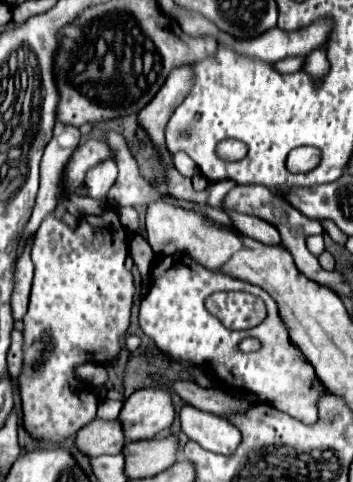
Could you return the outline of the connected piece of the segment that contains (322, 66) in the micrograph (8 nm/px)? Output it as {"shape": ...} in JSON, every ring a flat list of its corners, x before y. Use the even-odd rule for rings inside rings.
{"shape":[[326,45,316,47,316,49,308,55,308,61,306,61,306,65,304,65,304,71,306,71,306,73,312,73,312,77,316,77,316,79,320,79,320,77,328,71]]}

